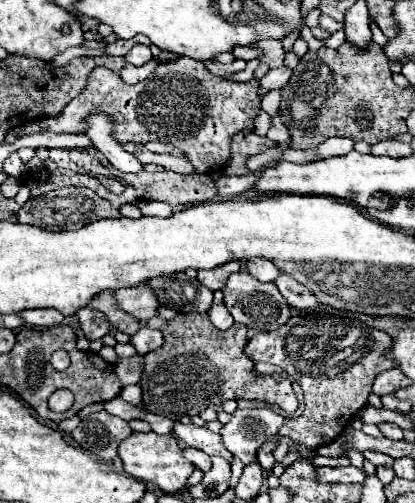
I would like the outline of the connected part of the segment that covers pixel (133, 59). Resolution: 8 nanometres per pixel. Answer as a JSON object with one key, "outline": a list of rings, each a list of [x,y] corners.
{"outline":[[[136,43],[136,45],[126,53],[126,57],[124,57],[124,59],[126,59],[128,63],[132,63],[132,65],[140,67],[140,65],[144,65],[146,61],[150,61],[150,59],[152,59],[152,53],[150,53],[150,47]]]}

